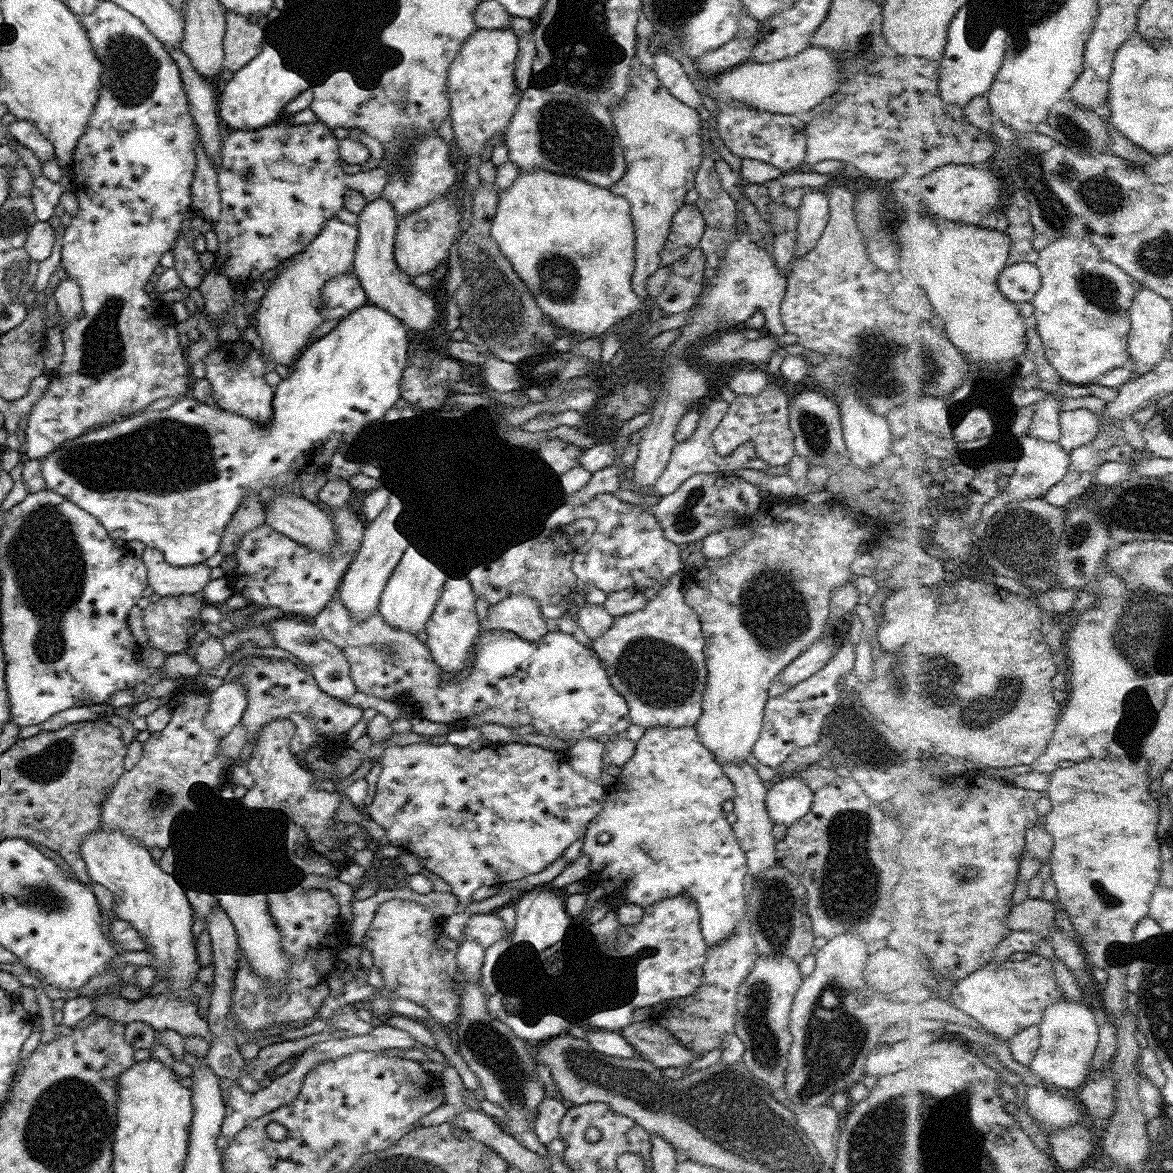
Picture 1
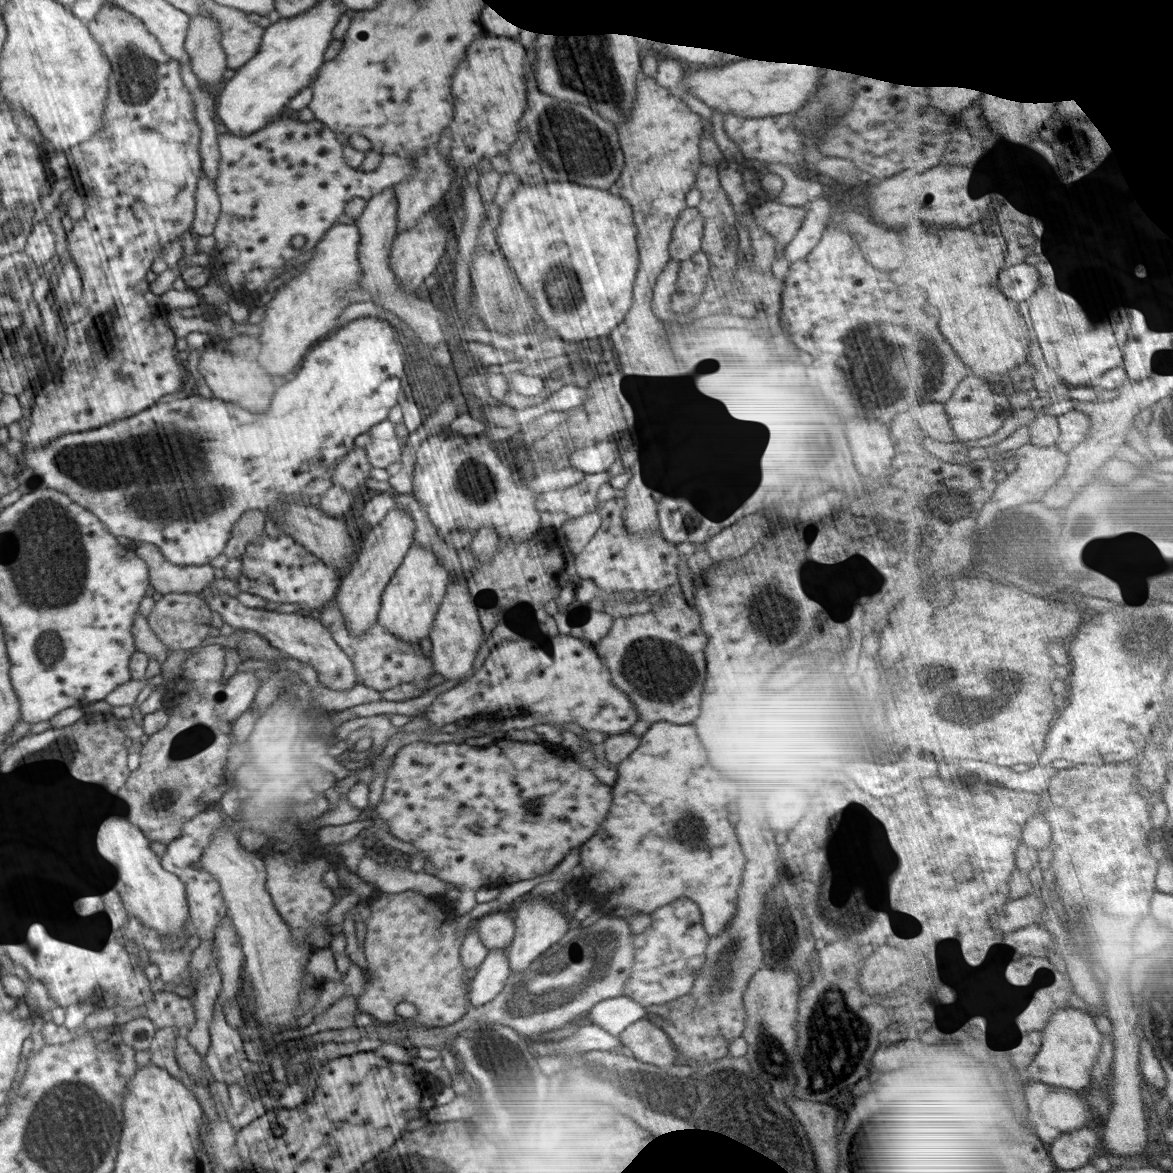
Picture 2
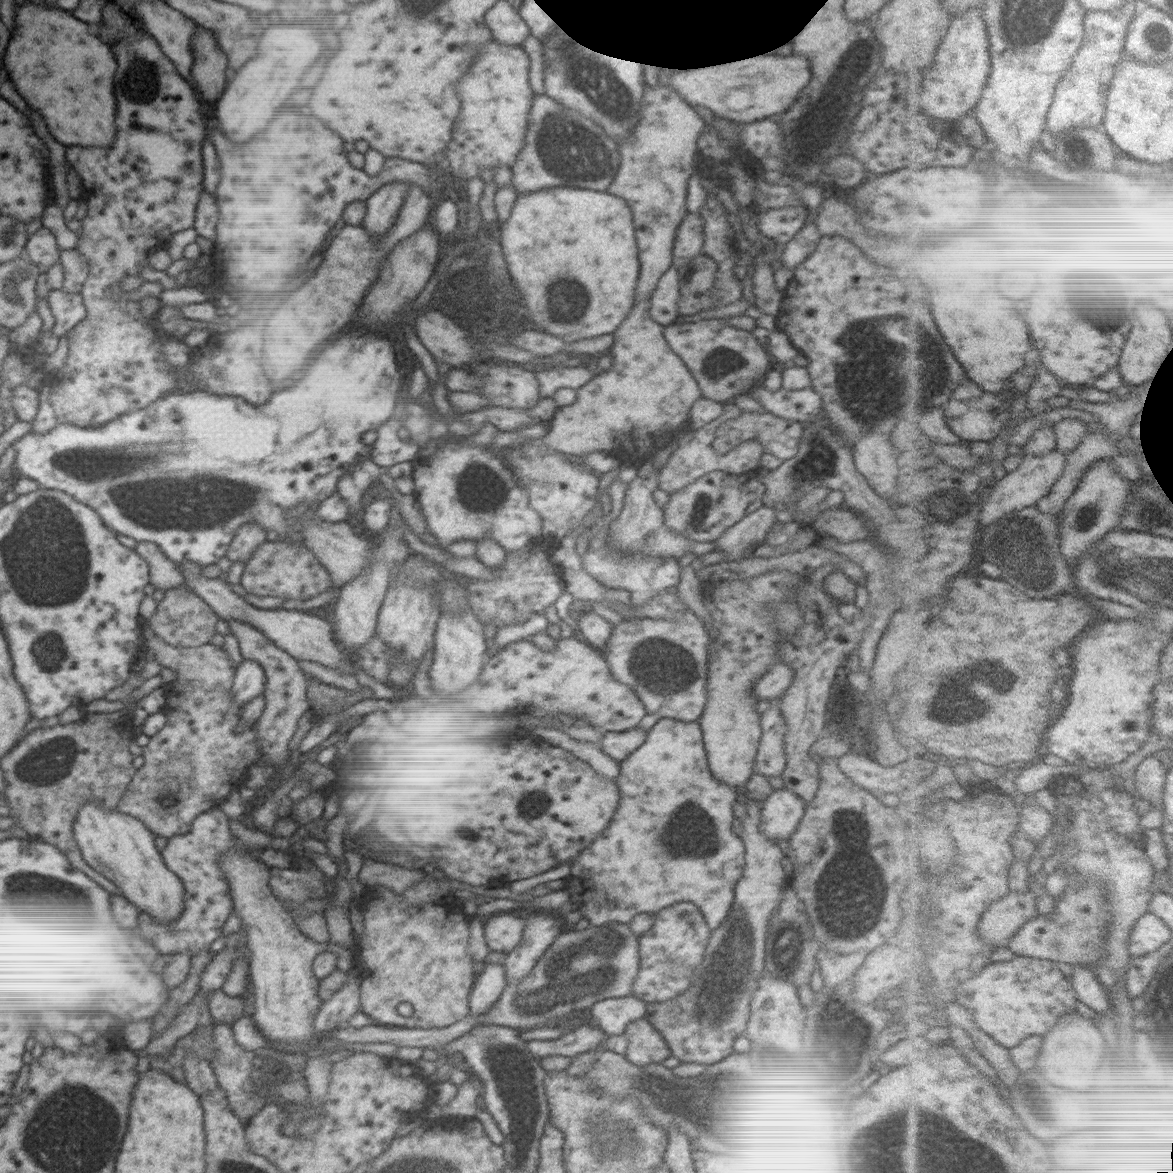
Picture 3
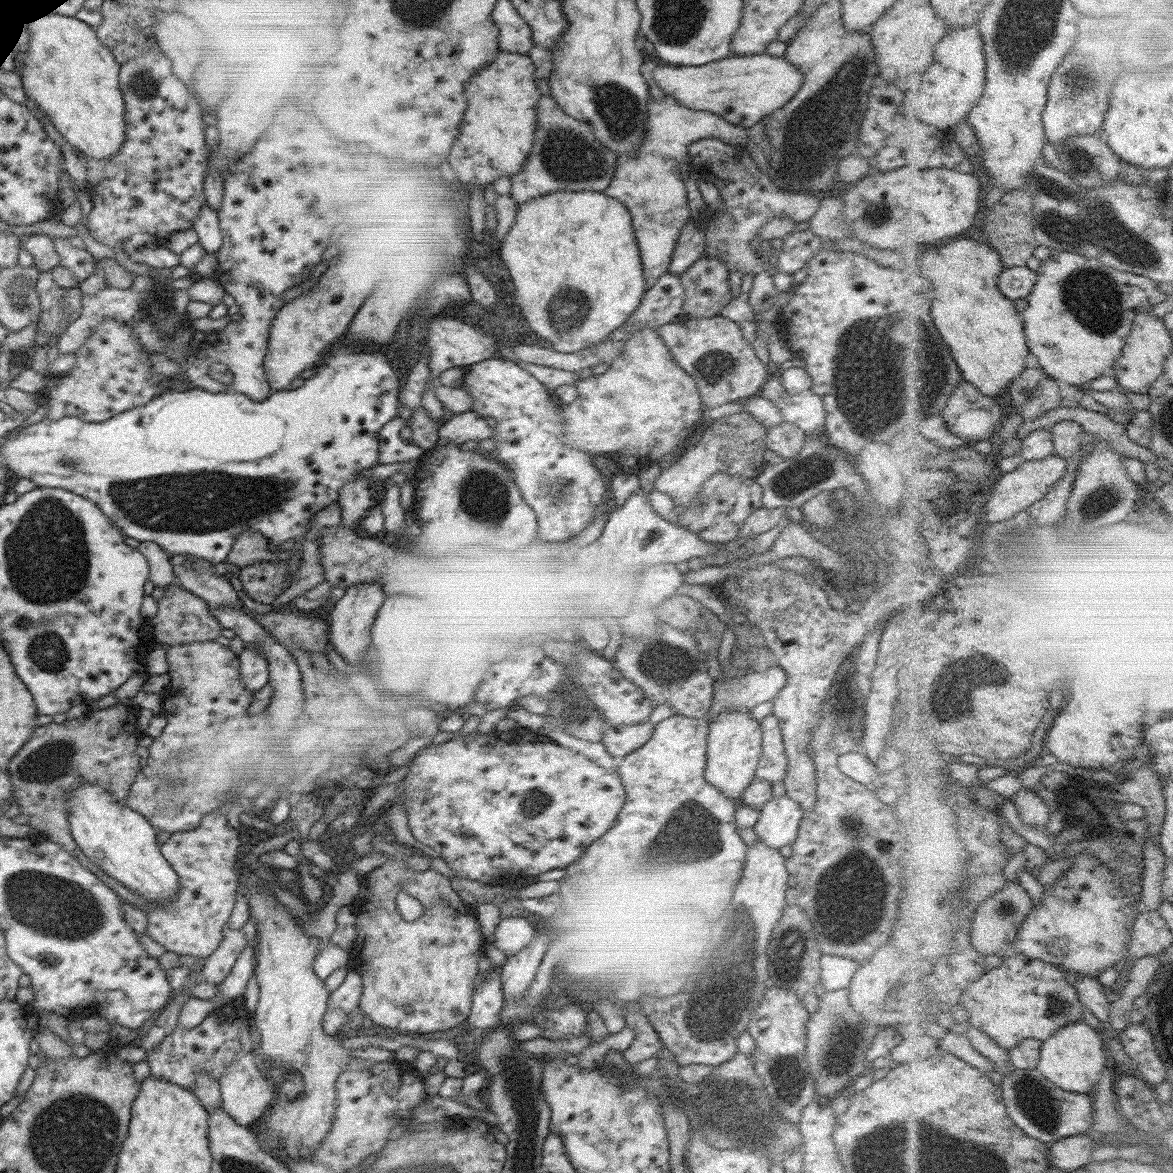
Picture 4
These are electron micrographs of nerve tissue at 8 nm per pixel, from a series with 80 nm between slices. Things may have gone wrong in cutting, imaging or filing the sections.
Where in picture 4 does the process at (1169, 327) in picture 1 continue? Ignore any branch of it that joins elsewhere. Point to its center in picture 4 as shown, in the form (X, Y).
(1143, 368)

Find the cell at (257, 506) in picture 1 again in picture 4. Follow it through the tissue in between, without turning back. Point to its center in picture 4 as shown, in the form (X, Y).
(249, 548)

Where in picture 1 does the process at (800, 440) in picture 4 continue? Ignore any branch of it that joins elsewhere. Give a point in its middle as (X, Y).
(763, 419)

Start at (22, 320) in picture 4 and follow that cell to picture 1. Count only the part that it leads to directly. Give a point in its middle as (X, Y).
(9, 276)

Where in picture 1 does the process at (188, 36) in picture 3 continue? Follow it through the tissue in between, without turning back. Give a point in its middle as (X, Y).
(145, 1)

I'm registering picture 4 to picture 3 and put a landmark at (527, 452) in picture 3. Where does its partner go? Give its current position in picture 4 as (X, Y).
(527, 452)

